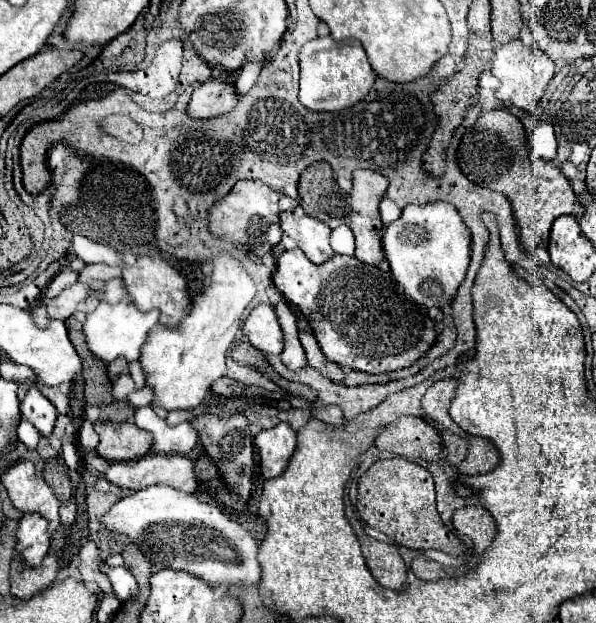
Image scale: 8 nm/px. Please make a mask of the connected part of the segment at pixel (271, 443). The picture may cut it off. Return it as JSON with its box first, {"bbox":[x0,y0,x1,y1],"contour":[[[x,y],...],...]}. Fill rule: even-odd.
{"bbox":[255,423,297,479],"contour":[[[279,423],[273,429],[261,431],[255,437],[255,445],[261,455],[261,475],[265,479],[279,477],[297,447],[297,435],[287,423]]]}

